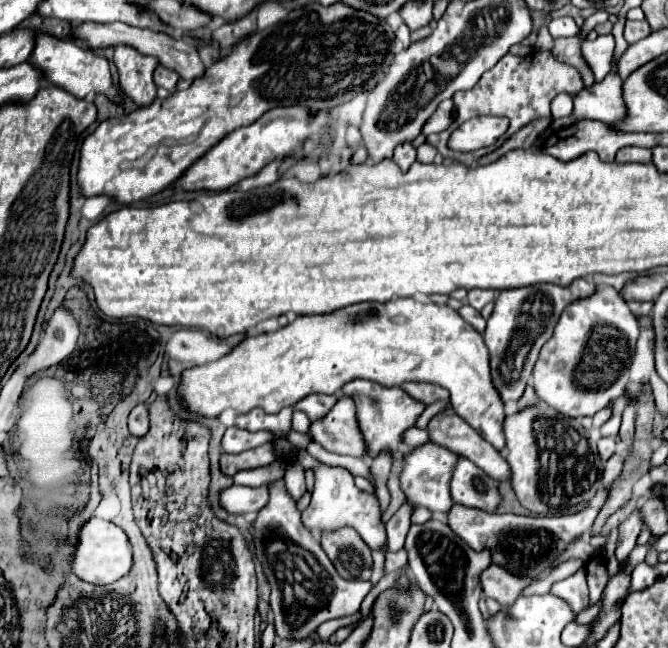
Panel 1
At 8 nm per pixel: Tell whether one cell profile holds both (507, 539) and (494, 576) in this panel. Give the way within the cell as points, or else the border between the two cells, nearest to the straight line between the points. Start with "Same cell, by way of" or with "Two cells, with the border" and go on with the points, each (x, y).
Two cells, with the border (494, 565), (502, 565), (504, 569), (509, 569), (510, 573), (515, 573), (518, 576), (530, 577), (531, 580)

